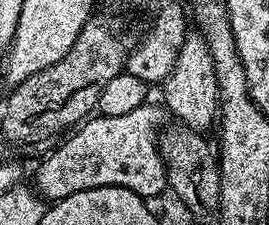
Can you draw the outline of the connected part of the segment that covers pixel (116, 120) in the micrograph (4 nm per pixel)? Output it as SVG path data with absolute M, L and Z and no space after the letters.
M147 103L128 115L94 115L81 122L63 145L56 146L39 163L33 182L37 192L50 203L92 187L124 187L144 199L165 194L168 180L160 148L164 109L158 105Z

